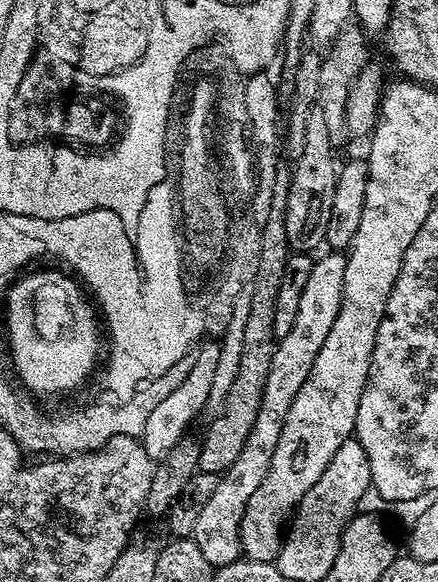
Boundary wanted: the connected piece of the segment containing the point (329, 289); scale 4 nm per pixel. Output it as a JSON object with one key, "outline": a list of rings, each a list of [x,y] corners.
{"outline":[[[330,251],[327,254],[327,257],[319,256],[315,260],[312,275],[308,275],[308,284],[300,295],[296,323],[292,323],[288,335],[277,338],[272,364],[268,366],[268,379],[264,383],[264,399],[260,399],[260,412],[256,415],[256,423],[248,434],[248,440],[244,442],[232,467],[228,467],[219,476],[216,492],[208,499],[207,505],[196,519],[192,539],[200,547],[204,559],[208,559],[212,566],[230,565],[243,556],[242,520],[248,499],[252,499],[256,487],[264,483],[264,475],[268,475],[268,467],[272,467],[272,451],[276,451],[276,443],[280,443],[280,431],[284,431],[288,407],[292,407],[300,387],[304,387],[304,379],[308,379],[312,363],[316,363],[316,355],[320,355],[320,347],[324,347],[324,339],[328,339],[328,331],[332,331],[332,323],[336,323],[340,315],[346,253]]]}

